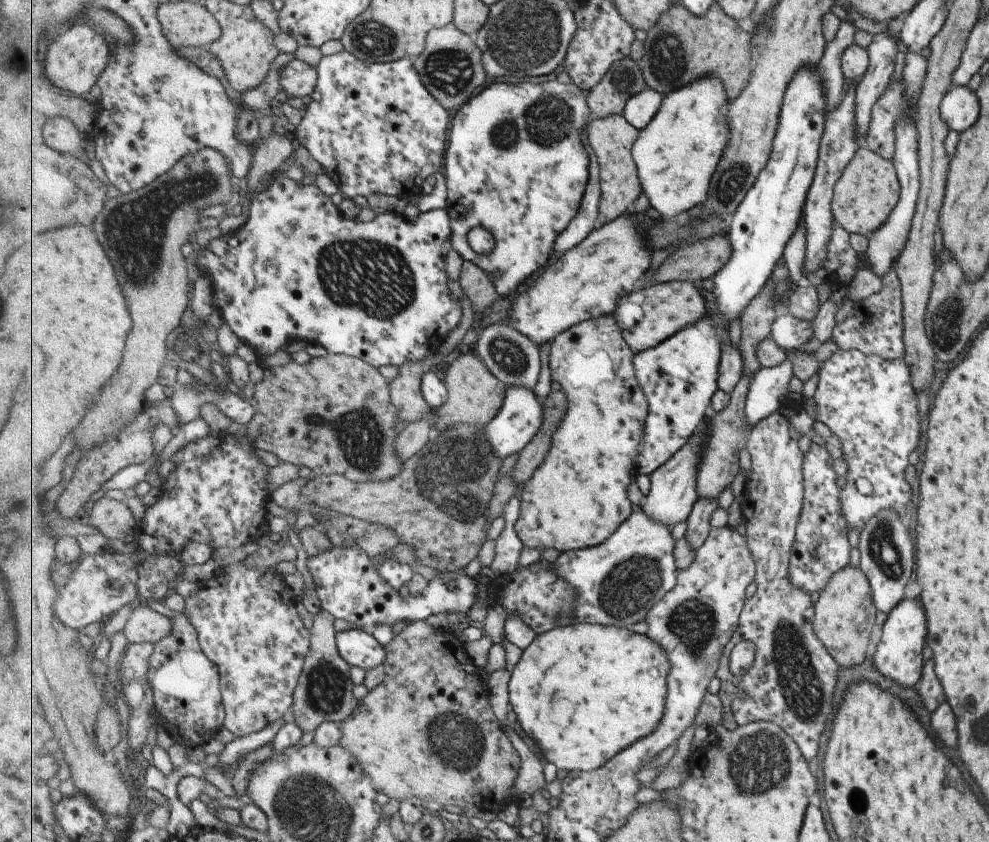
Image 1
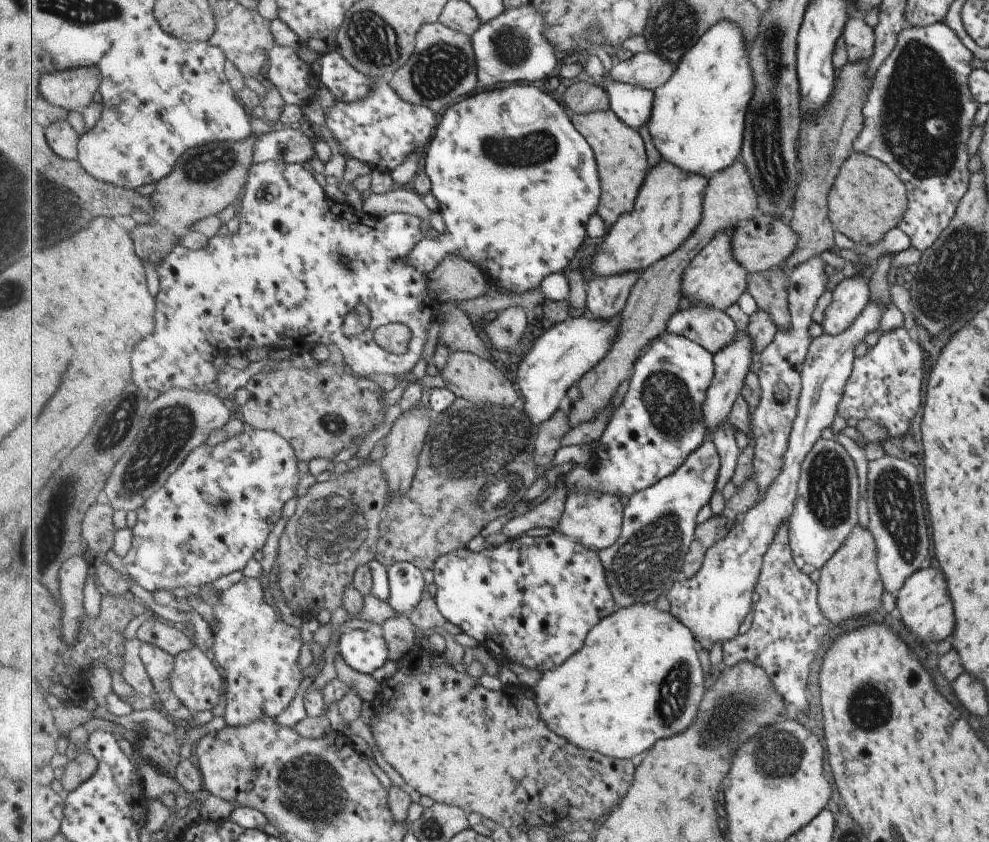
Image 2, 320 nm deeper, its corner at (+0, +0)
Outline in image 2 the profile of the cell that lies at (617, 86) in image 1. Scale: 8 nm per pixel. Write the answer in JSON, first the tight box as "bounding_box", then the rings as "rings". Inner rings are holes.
{"bounding_box":[561,81,612,114],"rings":[[[580,81],[571,85],[561,94],[561,98],[565,100],[566,106],[577,114],[605,112],[612,108],[608,92],[589,82]]]}

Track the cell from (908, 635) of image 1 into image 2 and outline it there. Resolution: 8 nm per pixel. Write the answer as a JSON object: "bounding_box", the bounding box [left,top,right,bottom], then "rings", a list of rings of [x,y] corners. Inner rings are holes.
{"bounding_box":[894,568,953,642],"rings":[[[925,568],[909,575],[901,588],[896,592],[896,608],[894,612],[901,622],[918,640],[939,642],[949,639],[953,632],[953,616],[951,616],[951,602],[945,592],[945,580],[939,568]]]}

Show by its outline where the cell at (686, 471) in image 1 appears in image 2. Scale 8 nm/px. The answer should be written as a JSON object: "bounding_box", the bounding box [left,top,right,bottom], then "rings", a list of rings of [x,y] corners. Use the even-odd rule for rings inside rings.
{"bounding_box":[704,330,755,436],"rings":[[[738,330],[733,342],[714,354],[716,374],[712,380],[712,386],[708,388],[707,400],[704,404],[704,413],[710,436],[717,427],[720,427],[727,421],[733,404],[740,397],[743,384],[745,384],[745,376],[747,376],[747,372],[749,372],[755,357],[753,342],[754,340],[751,338],[748,330],[745,332]]]}

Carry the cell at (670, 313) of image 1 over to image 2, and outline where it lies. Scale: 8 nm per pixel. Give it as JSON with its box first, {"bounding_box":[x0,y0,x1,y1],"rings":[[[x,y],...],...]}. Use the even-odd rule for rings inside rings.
{"bounding_box":[682,228,748,311],"rings":[[[737,228],[721,231],[720,234],[717,234],[712,242],[709,243],[695,259],[693,259],[693,262],[689,264],[688,270],[685,271],[684,274],[682,294],[689,298],[691,304],[690,307],[693,305],[704,304],[726,311],[729,307],[732,307],[733,304],[737,304],[737,302],[739,302],[739,298],[743,296],[743,292],[748,290],[748,269],[734,256],[733,232],[735,232],[735,230],[737,230]]]}

